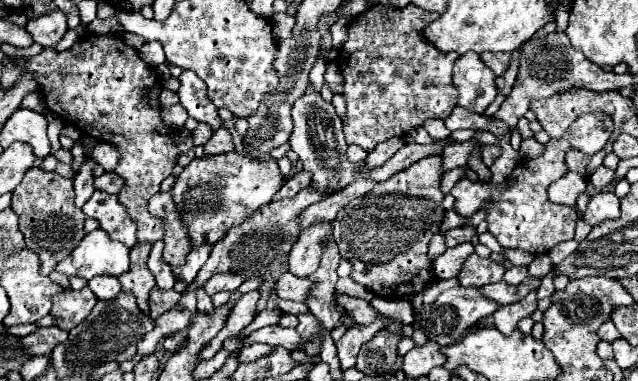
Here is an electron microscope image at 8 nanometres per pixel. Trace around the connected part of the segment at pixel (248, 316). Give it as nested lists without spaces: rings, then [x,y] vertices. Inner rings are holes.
[[[260,289],[244,293],[236,301],[236,305],[234,305],[234,309],[232,309],[232,313],[230,313],[224,329],[210,341],[210,345],[200,353],[198,359],[210,359],[210,357],[214,357],[222,349],[222,343],[226,339],[238,335],[244,327],[248,327],[254,321],[254,317],[256,317],[256,303],[258,303],[258,299],[260,299]]]

